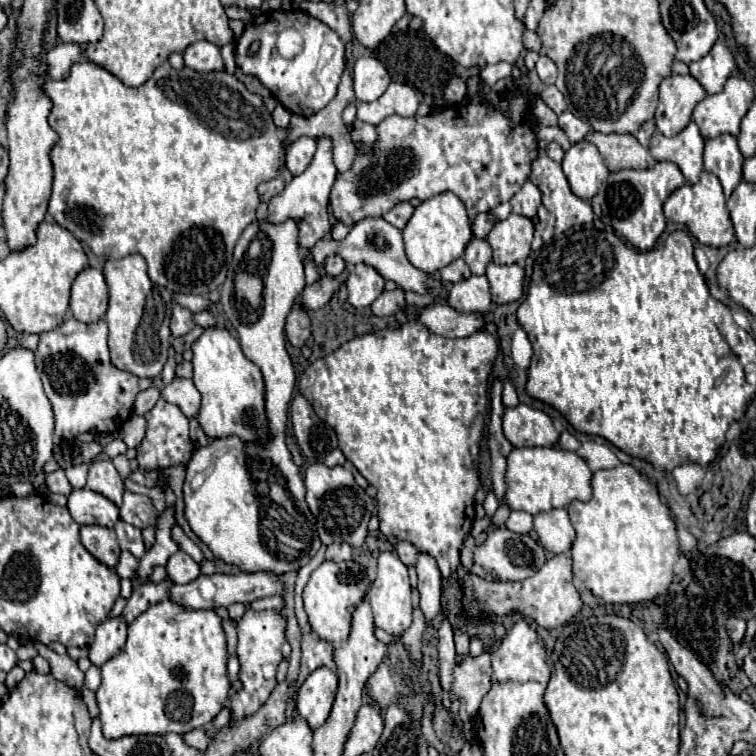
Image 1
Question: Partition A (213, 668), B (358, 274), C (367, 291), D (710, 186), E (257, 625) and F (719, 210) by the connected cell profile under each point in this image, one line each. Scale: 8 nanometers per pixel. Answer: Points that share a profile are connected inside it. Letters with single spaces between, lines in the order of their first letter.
A
B C
D F
E

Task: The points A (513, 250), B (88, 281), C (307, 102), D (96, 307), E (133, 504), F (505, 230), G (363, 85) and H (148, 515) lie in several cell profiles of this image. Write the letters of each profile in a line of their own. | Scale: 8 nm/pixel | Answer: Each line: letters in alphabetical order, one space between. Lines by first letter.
A F
B D
C
E H
G

